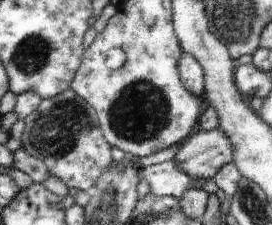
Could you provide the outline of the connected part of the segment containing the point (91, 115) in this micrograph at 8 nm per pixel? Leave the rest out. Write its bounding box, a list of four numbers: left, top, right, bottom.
[21,88,112,190]

